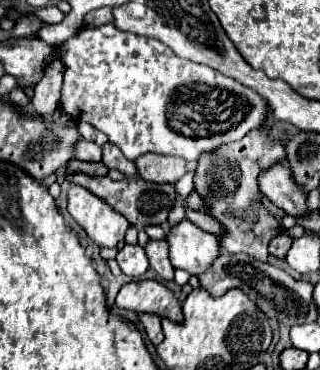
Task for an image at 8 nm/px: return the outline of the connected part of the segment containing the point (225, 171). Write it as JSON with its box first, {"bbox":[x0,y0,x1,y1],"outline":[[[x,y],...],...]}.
{"bbox":[194,126,284,262],"outline":[[[266,126],[252,130],[240,142],[220,146],[212,154],[204,154],[204,158],[198,160],[194,176],[196,192],[208,202],[210,214],[218,218],[228,230],[228,234],[222,238],[222,248],[230,254],[244,252],[262,262],[266,262],[268,258],[266,248],[270,238],[278,234],[278,228],[282,224],[280,220],[272,218],[260,204],[260,190],[256,176],[260,170],[266,170],[284,158],[284,144],[278,140],[268,140],[264,130]]]}

